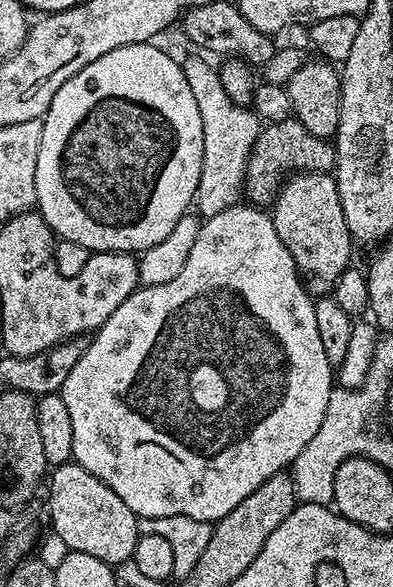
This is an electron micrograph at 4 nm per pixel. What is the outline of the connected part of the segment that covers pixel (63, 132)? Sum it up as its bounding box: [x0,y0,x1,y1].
[36,43,204,255]

